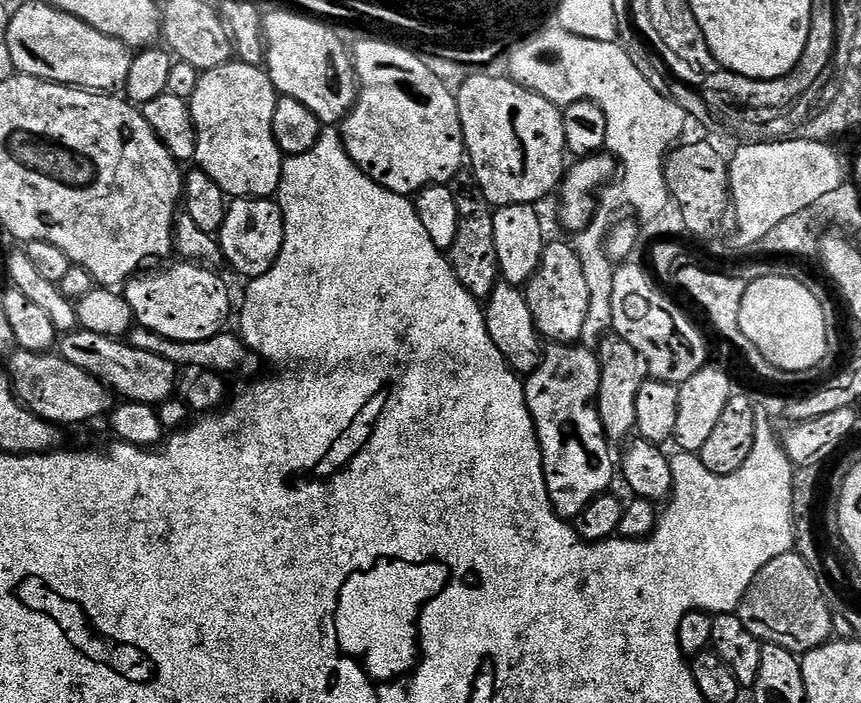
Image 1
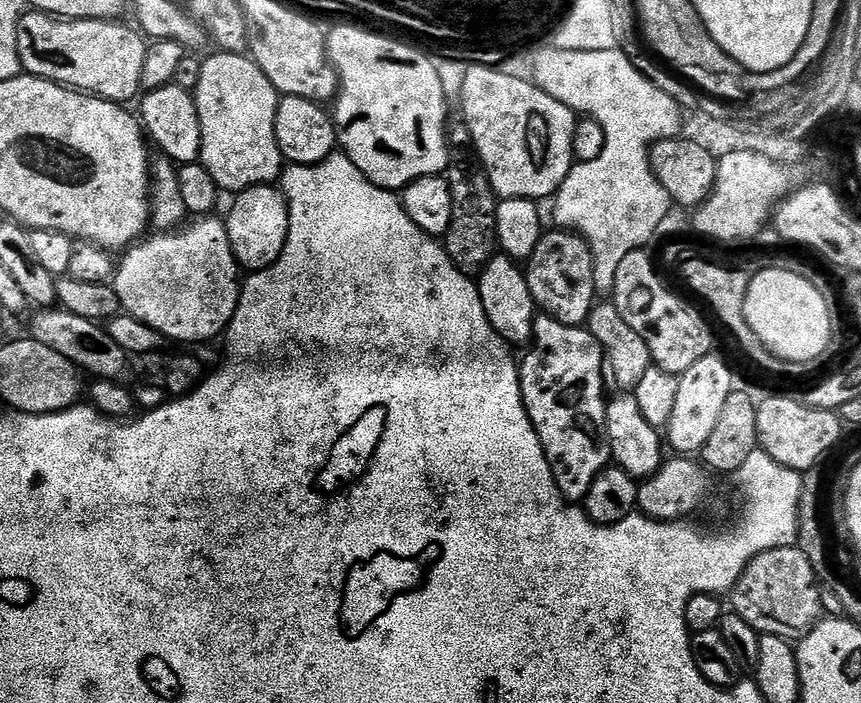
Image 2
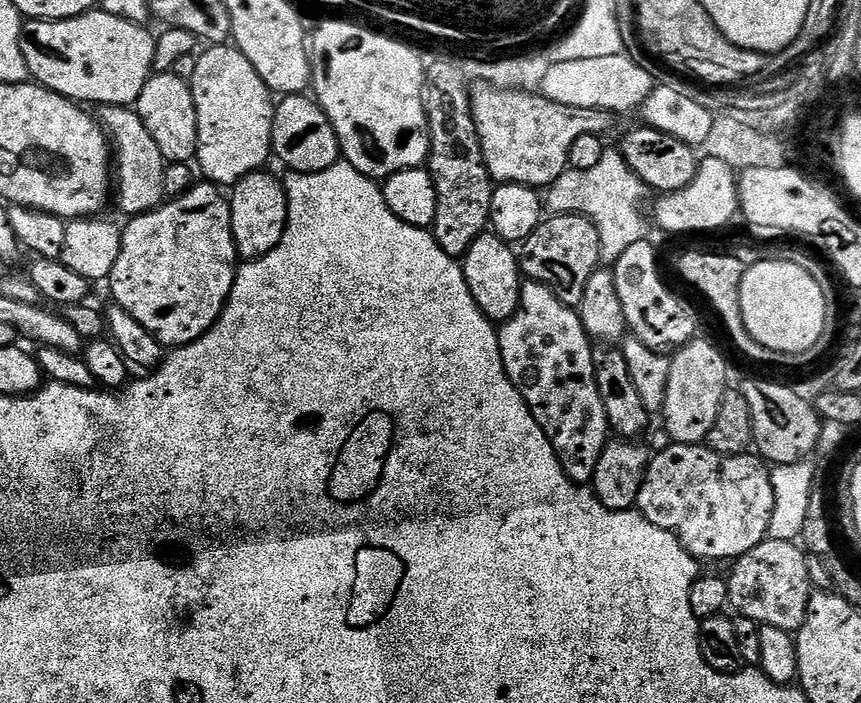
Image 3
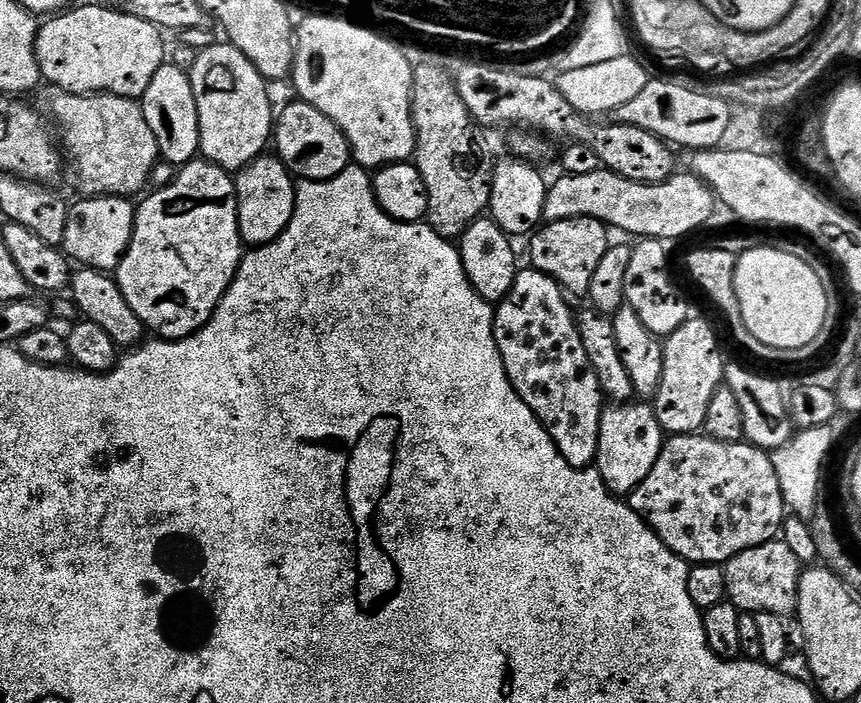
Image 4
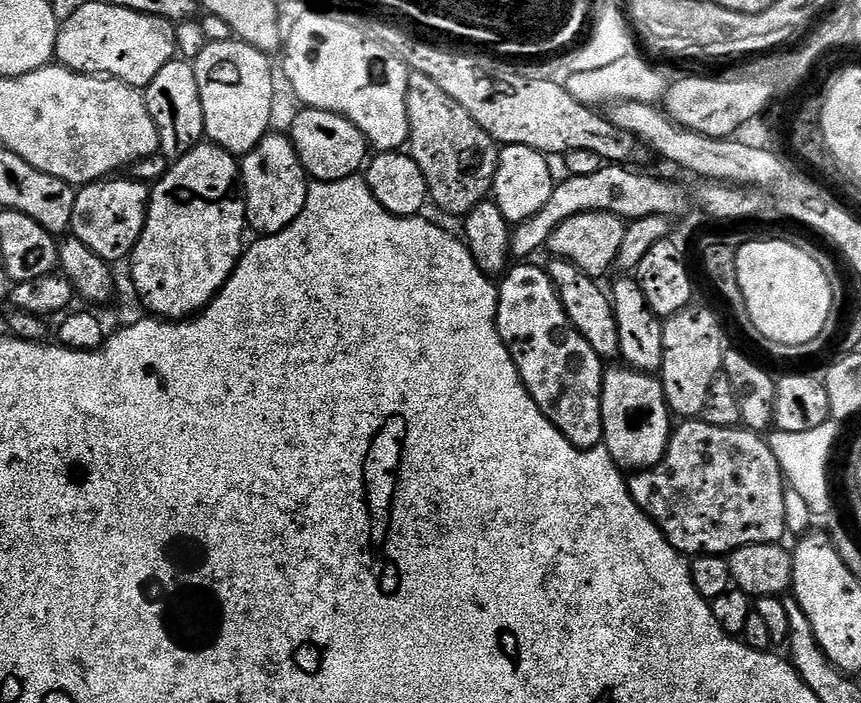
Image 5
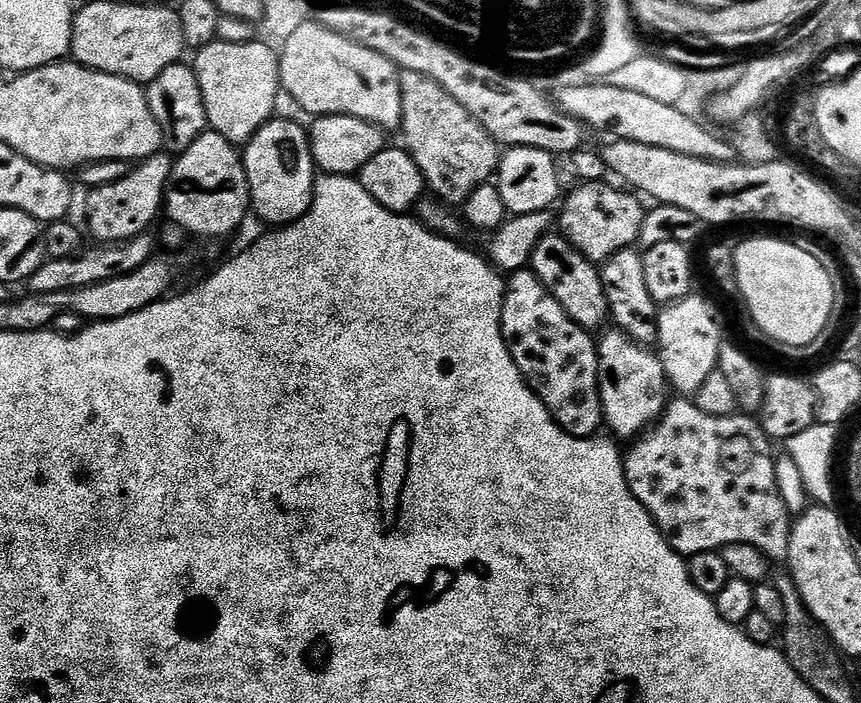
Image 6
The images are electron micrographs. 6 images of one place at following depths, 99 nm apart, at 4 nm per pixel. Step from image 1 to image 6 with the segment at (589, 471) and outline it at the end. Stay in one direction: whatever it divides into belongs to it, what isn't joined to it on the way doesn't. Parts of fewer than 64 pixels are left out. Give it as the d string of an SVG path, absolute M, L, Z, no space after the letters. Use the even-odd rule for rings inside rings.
M530 270L511 273L504 293L504 305L500 315L502 338L510 350L510 358L518 366L525 382L532 387L532 393L546 406L546 410L556 420L556 425L566 430L571 436L595 436L604 424L604 411L600 405L600 387L598 386L597 341L593 333L578 326L558 306L558 298L542 286L542 282Z

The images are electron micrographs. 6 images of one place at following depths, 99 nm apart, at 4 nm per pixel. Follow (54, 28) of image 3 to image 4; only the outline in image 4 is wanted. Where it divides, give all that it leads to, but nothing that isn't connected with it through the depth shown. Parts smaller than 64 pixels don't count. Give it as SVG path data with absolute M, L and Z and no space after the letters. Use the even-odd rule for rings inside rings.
M96 4L74 8L53 15L39 25L36 57L41 77L47 83L49 80L57 84L60 92L109 92L131 100L143 98L146 86L150 86L150 78L154 78L166 62L161 29L131 16L127 10L115 12Z

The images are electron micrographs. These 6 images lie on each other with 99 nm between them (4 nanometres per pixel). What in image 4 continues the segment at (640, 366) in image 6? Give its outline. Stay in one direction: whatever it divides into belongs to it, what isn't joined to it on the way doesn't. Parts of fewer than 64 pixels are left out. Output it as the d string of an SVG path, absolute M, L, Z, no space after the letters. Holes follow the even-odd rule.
M616 402L605 407L600 419L598 450L595 468L602 474L604 484L611 492L624 498L635 490L654 470L658 454L662 454L666 433L658 422L656 409L648 402Z

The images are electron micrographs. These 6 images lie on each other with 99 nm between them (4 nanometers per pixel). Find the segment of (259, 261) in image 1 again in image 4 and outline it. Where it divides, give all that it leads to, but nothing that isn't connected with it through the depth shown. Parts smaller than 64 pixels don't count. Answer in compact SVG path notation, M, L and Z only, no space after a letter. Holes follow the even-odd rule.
M265 154L234 176L238 198L238 226L240 239L245 245L272 244L290 226L296 209L296 185L288 167L275 154Z

